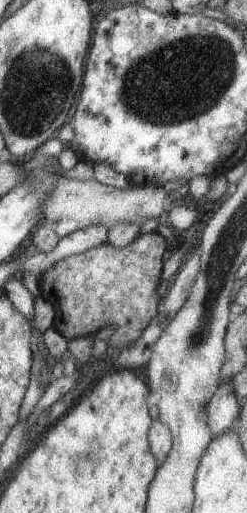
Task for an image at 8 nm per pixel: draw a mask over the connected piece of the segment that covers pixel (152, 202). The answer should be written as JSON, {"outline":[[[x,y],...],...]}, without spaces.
{"outline":[[[60,175],[57,177],[51,195],[43,201],[42,221],[52,226],[60,238],[85,229],[92,225],[103,225],[112,228],[117,223],[132,223],[140,226],[149,219],[161,220],[167,212],[167,193],[163,186],[135,186],[134,189],[119,189],[93,181],[75,181]]]}

